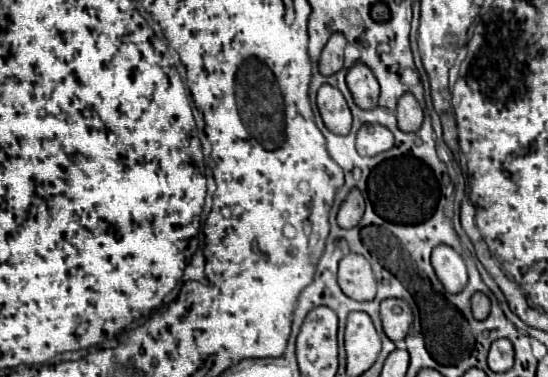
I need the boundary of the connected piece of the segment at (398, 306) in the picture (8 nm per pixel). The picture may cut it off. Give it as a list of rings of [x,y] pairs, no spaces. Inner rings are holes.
[[[387,298],[381,302],[381,320],[383,320],[383,330],[387,338],[397,342],[407,336],[409,326],[413,322],[413,312],[409,304],[405,304],[405,300]]]

